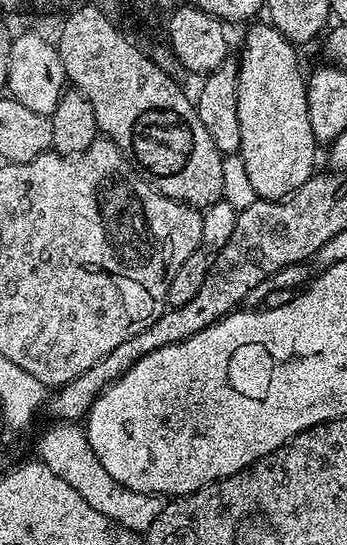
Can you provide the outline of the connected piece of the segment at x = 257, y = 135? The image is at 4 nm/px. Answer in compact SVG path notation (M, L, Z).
M270 22L263 24L252 23L247 33L243 36L243 53L237 56L239 62L239 85L237 86L237 122L240 123L240 146L237 155L245 164L245 171L249 174L249 183L256 190L260 200L283 200L286 196L291 196L298 190L306 180L316 171L315 168L315 148L317 142L313 138L313 126L309 126L309 102L307 101L307 81L305 72L299 69L299 56L296 45L280 34Z

